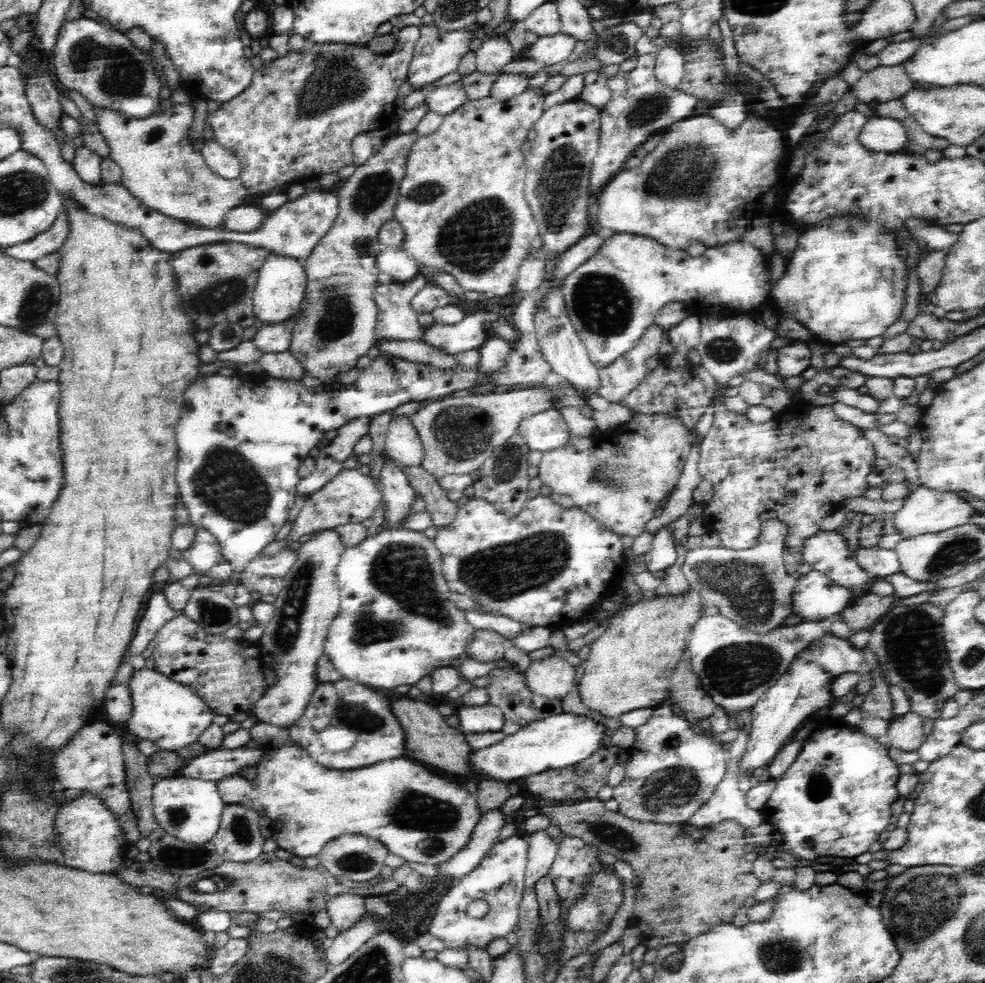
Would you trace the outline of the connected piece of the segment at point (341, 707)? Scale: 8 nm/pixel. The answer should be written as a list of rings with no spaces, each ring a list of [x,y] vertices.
[[[347,678],[319,683],[304,714],[288,730],[289,741],[301,746],[316,762],[336,770],[356,770],[405,753],[406,735],[385,691]]]

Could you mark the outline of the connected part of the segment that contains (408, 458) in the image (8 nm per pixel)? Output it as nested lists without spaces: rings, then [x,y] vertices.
[[[408,415],[391,418],[385,433],[385,454],[402,466],[418,466],[421,464],[424,449],[420,435],[412,428]]]

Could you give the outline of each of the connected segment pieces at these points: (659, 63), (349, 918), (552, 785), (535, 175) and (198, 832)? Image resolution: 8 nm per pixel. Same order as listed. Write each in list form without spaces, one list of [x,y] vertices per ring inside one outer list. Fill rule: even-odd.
[[[677,41],[667,43],[656,53],[655,73],[659,82],[674,90],[679,89],[684,76],[684,55],[682,49],[678,49]]]
[[[341,893],[330,895],[325,908],[330,916],[331,924],[336,930],[342,932],[357,925],[357,922],[367,911],[364,903],[365,897],[358,894]]]
[[[600,747],[594,754],[591,754],[588,758],[576,764],[561,769],[548,769],[538,774],[532,774],[532,776],[525,777],[520,784],[525,790],[545,800],[583,801],[584,799],[593,799],[596,798],[600,788],[604,784],[608,784],[608,773],[616,762],[617,753],[613,753],[610,749]]]
[[[581,98],[552,106],[536,122],[532,148],[525,155],[527,176],[524,196],[536,219],[544,250],[550,252],[546,254],[546,268],[555,270],[560,261],[558,252],[567,253],[591,233],[588,206],[594,200],[590,178],[593,159],[599,150],[600,126],[600,108],[586,104]]]
[[[190,777],[159,778],[152,788],[154,821],[164,832],[193,845],[203,845],[215,837],[226,805],[214,781]]]

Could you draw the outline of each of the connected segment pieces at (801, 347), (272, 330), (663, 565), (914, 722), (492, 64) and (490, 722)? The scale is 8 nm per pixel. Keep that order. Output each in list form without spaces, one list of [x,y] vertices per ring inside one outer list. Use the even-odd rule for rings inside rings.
[[[792,340],[786,346],[782,346],[777,351],[778,376],[790,377],[800,376],[804,370],[810,367],[812,360],[808,343],[804,341]]]
[[[296,315],[278,325],[258,325],[252,344],[263,353],[288,351],[292,342],[294,324],[296,324]]]
[[[665,525],[653,534],[651,549],[644,555],[647,570],[658,572],[666,570],[677,558],[674,534],[672,530]]]
[[[911,710],[904,716],[896,717],[889,725],[885,739],[890,747],[912,752],[927,740],[923,718]]]
[[[487,37],[475,51],[476,71],[482,74],[502,73],[502,67],[512,62],[514,55],[507,39]]]
[[[492,703],[484,706],[463,706],[459,709],[459,729],[464,734],[483,734],[503,731],[505,724],[501,708]]]

